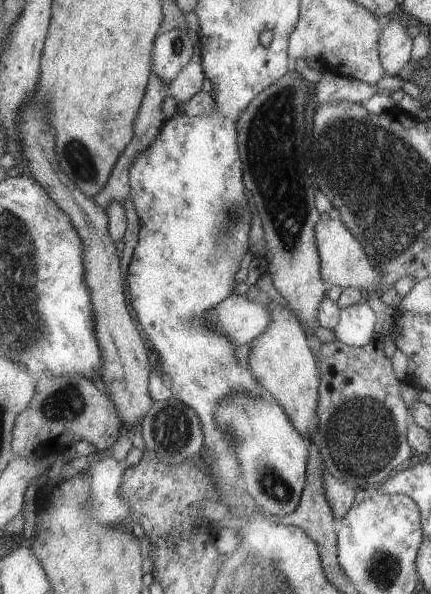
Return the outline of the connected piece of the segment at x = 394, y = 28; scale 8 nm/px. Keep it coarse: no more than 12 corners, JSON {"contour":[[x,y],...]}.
{"contour":[[392,16],[380,36],[380,59],[397,76],[412,57],[410,20]]}

